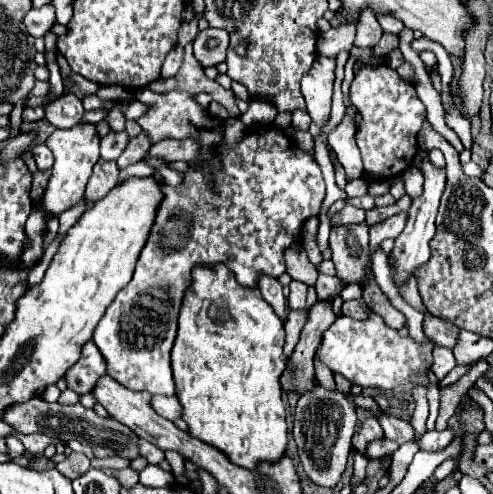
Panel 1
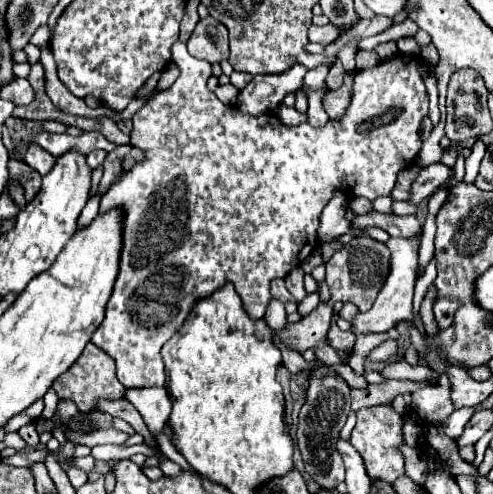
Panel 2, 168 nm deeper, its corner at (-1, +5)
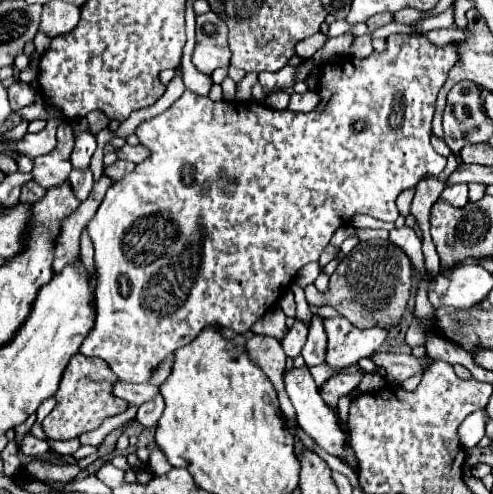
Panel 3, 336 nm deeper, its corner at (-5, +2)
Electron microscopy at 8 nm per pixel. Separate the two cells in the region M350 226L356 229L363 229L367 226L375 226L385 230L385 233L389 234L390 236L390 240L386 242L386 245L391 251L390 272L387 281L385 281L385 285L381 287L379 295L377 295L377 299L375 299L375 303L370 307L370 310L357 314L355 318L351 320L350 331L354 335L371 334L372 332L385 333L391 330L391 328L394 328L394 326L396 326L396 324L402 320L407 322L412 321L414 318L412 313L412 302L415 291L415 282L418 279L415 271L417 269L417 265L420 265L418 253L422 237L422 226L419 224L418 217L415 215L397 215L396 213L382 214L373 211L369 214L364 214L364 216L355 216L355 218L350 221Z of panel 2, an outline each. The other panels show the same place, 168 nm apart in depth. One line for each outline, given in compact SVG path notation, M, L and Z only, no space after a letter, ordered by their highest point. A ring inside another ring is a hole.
M376 211L355 216L350 226L363 229L367 226L379 227L390 237L413 238L422 233L422 226L415 215L382 214Z
M422 235L407 239L401 237L390 237L386 242L387 248L391 251L390 272L385 281L385 285L381 287L375 303L370 310L359 313L351 320L352 334L371 334L372 332L388 332L394 328L396 324L402 320L412 321L414 315L412 313L412 302L415 291L415 282L418 279L415 273L419 263L419 246Z

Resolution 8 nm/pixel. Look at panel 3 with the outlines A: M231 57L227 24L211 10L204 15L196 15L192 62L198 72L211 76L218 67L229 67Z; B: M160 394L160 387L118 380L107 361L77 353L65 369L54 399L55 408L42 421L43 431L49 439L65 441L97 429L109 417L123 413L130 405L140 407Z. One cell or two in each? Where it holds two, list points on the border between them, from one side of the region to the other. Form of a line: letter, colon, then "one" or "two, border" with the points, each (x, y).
A: one
B: two, border (117, 379), (112, 386), (112, 392), (129, 405)

